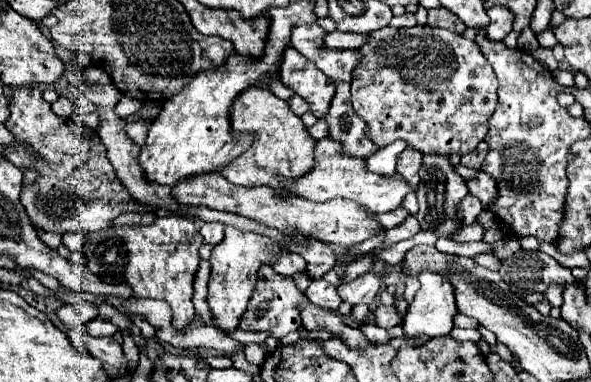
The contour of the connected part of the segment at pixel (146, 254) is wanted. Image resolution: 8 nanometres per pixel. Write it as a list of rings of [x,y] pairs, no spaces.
[[[161,216],[157,218],[151,226],[113,226],[99,230],[95,234],[87,234],[89,240],[83,246],[83,252],[87,256],[87,266],[89,270],[99,276],[103,282],[123,282],[133,290],[135,298],[157,298],[169,302],[173,310],[173,326],[177,330],[183,330],[191,324],[195,310],[191,304],[193,298],[193,276],[199,266],[199,246],[203,244],[203,236],[197,232],[193,218],[191,216]]]

